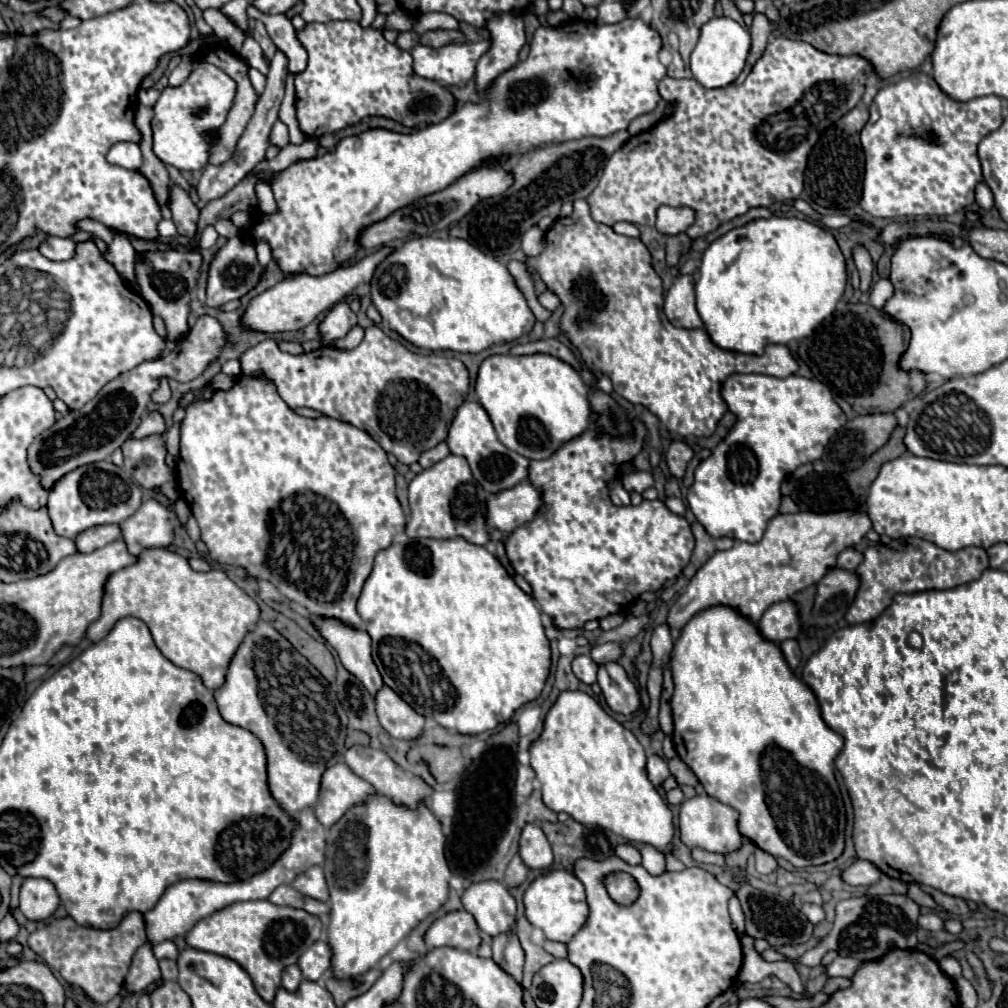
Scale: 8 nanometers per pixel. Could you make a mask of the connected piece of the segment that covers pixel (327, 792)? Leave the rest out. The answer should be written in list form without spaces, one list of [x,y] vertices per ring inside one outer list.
[[[336,763],[324,771],[320,783],[320,797],[318,803],[314,805],[316,819],[324,827],[330,827],[352,805],[364,801],[370,793],[374,793],[372,785],[356,777],[344,763]]]

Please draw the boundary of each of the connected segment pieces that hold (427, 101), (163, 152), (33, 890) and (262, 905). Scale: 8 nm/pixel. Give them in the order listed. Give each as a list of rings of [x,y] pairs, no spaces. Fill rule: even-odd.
[[[330,21],[330,23],[306,23],[304,29],[296,31],[298,41],[308,53],[308,65],[304,73],[296,73],[296,119],[300,131],[308,137],[322,137],[324,133],[334,133],[352,125],[368,115],[384,115],[406,127],[430,125],[446,119],[454,109],[454,97],[440,83],[418,77],[412,71],[412,57],[408,51],[398,49],[388,43],[378,29],[362,27],[356,21]]]
[[[200,63],[188,79],[178,87],[164,87],[160,99],[154,105],[152,133],[156,157],[180,171],[196,171],[208,165],[208,147],[212,131],[220,127],[232,105],[236,83],[218,67]],[[182,89],[182,91],[180,91]]]
[[[24,879],[20,887],[20,911],[26,919],[46,921],[58,905],[58,893],[48,879]]]
[[[238,901],[204,919],[200,919],[186,935],[186,945],[216,953],[236,961],[252,979],[258,995],[272,1003],[284,967],[298,961],[308,945],[316,943],[322,935],[322,921],[302,909],[272,905],[264,901]]]

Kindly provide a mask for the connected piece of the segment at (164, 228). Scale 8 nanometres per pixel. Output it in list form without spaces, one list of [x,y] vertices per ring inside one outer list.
[[[162,219],[158,224],[159,236],[164,239],[170,239],[177,236],[177,230],[172,220]]]

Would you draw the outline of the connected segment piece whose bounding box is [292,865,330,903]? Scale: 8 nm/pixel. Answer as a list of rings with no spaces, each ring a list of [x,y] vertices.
[[[310,867],[308,871],[300,873],[294,883],[292,883],[294,889],[298,889],[302,895],[308,895],[312,899],[318,899],[318,901],[328,901],[330,895],[328,895],[328,885],[326,885],[326,879],[324,879],[324,871],[322,867]]]

